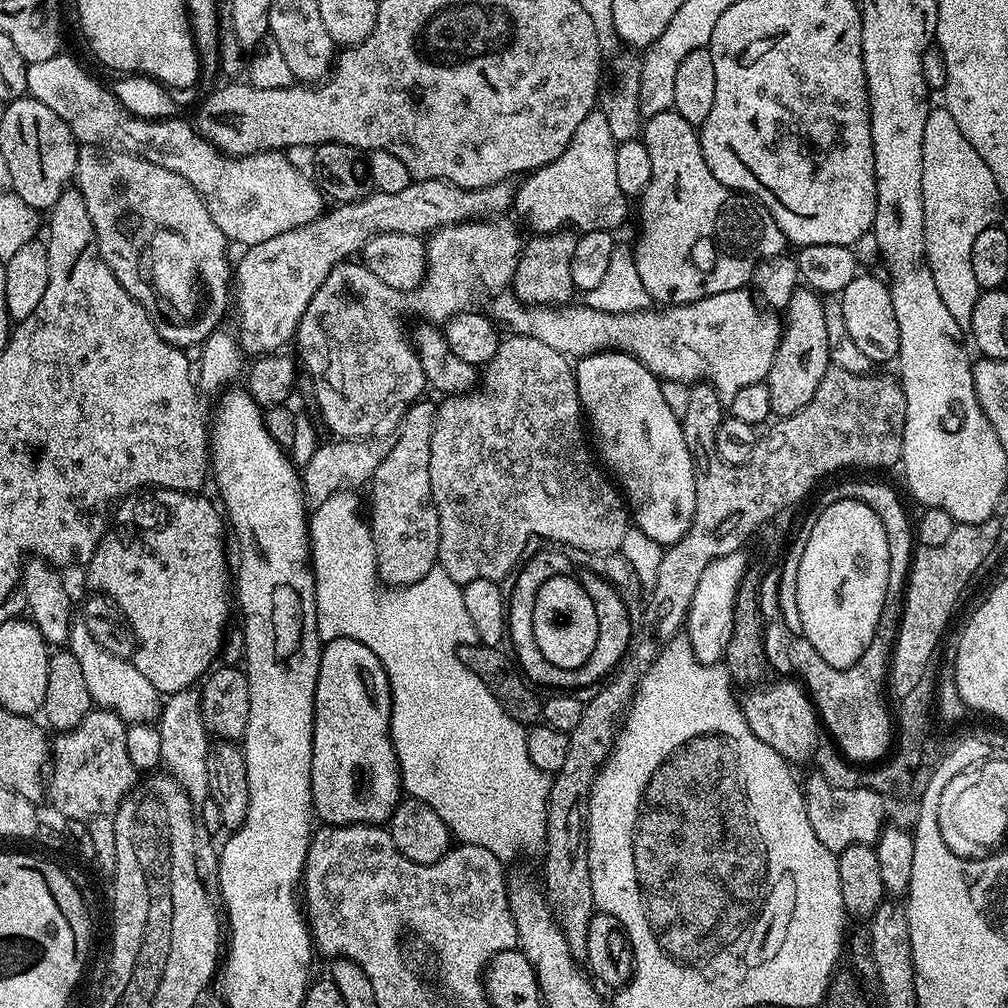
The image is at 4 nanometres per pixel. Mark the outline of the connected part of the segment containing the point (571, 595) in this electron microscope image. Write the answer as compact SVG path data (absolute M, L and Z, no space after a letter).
M557 574L547 580L536 592L534 598L534 639L546 662L567 670L580 670L591 651L594 650L598 636L598 621L595 604L590 594L580 584L565 574Z

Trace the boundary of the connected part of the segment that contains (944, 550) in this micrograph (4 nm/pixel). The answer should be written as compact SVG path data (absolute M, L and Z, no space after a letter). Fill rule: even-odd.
M995 519L988 520L984 524L957 524L956 529L942 542L942 546L920 546L915 549L912 557L912 566L908 573L906 585L906 599L904 612L900 619L900 630L896 633L896 647L892 649L890 661L890 688L896 698L902 698L918 686L918 682L929 671L928 663L944 636L944 627L964 592L964 587L972 580L972 575L984 564L984 559L992 552L996 539L1000 536L1000 528Z

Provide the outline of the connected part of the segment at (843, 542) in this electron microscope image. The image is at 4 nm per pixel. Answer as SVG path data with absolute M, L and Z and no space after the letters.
M844 500L834 502L833 504L824 504L821 509L821 512L816 516L816 521L812 524L812 529L806 532L804 536L805 550L802 552L802 560L798 567L798 613L801 618L802 634L808 639L810 646L814 646L814 650L818 650L822 662L826 662L835 668L849 668L858 662L858 658L862 658L862 654L866 652L866 648L871 645L875 628L878 626L878 618L884 609L884 599L886 598L886 590L888 589L888 575L890 574L890 557L887 549L886 526L882 526L882 518L878 518L878 514L874 514L874 510L870 510L870 506L866 506L857 500Z

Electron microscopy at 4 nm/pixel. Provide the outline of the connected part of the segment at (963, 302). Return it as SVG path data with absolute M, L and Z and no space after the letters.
M933 107L926 118L924 135L924 245L938 294L942 294L942 302L946 302L946 310L950 310L954 322L965 330L971 329L974 302L978 302L982 291L972 269L974 238L997 223L1000 203L1002 197L998 182L994 182L990 166L986 166L978 150L962 138L962 130L958 130L958 122L954 122L948 109Z

